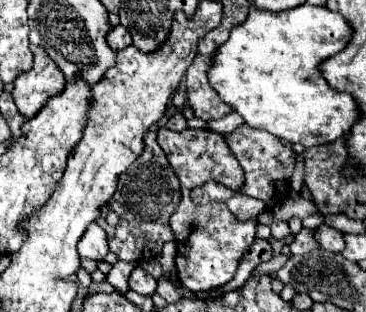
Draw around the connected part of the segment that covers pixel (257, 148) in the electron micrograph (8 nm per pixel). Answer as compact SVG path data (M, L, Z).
M243 124L235 132L225 136L229 148L237 156L241 168L245 170L245 184L241 188L243 194L261 198L267 202L267 208L273 208L283 198L287 198L289 178L293 174L295 166L295 152L289 144L285 144L281 138L275 138L273 134L267 134L263 130L251 130L251 126Z

